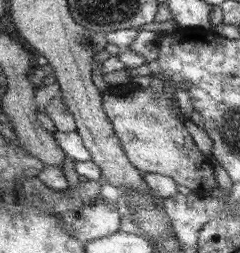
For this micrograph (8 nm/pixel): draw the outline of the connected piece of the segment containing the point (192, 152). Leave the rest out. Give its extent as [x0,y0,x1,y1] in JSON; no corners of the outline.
[103,78,218,196]

